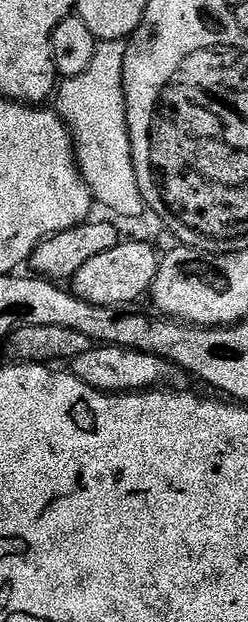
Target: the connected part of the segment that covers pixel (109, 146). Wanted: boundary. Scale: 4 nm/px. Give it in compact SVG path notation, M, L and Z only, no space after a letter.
M117 39L96 42L89 69L58 84L53 95L53 110L71 132L75 162L91 191L92 200L123 219L135 219L145 211L145 204L137 185L127 132L127 106L123 92L126 52L126 42Z

